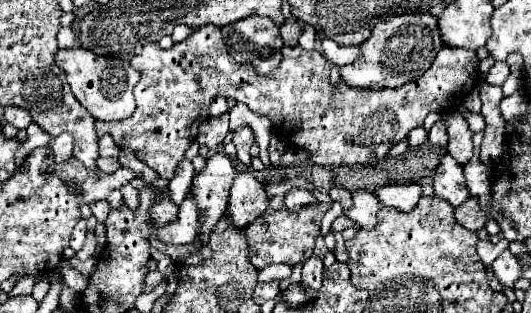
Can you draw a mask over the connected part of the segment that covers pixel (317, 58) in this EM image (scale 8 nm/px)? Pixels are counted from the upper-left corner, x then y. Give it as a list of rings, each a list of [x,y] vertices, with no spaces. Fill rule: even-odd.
[[[203,25],[193,29],[193,33],[183,41],[175,43],[171,49],[161,49],[156,42],[149,42],[139,55],[131,59],[131,67],[135,67],[141,73],[141,81],[135,87],[137,97],[137,109],[133,117],[123,121],[111,121],[111,123],[95,123],[97,135],[111,135],[115,145],[121,149],[133,151],[139,159],[145,159],[145,163],[159,173],[163,179],[171,179],[175,173],[175,167],[183,161],[187,147],[193,141],[193,125],[199,121],[207,121],[207,109],[215,95],[233,97],[235,101],[245,103],[251,111],[265,115],[271,119],[277,133],[281,133],[283,139],[287,139],[291,145],[305,149],[309,159],[315,165],[375,165],[379,163],[387,151],[407,137],[407,133],[421,125],[423,119],[431,111],[447,111],[447,107],[453,103],[463,101],[463,91],[467,95],[469,89],[473,89],[477,81],[477,67],[479,59],[473,49],[451,49],[443,47],[431,67],[415,81],[405,83],[399,89],[381,89],[381,91],[363,91],[363,89],[351,89],[347,87],[347,93],[339,93],[335,97],[331,83],[329,83],[329,71],[331,65],[319,51],[305,51],[303,47],[287,47],[281,51],[281,63],[275,71],[269,75],[257,75],[251,65],[241,65],[227,53],[225,41],[219,35],[219,27],[215,25]]]

